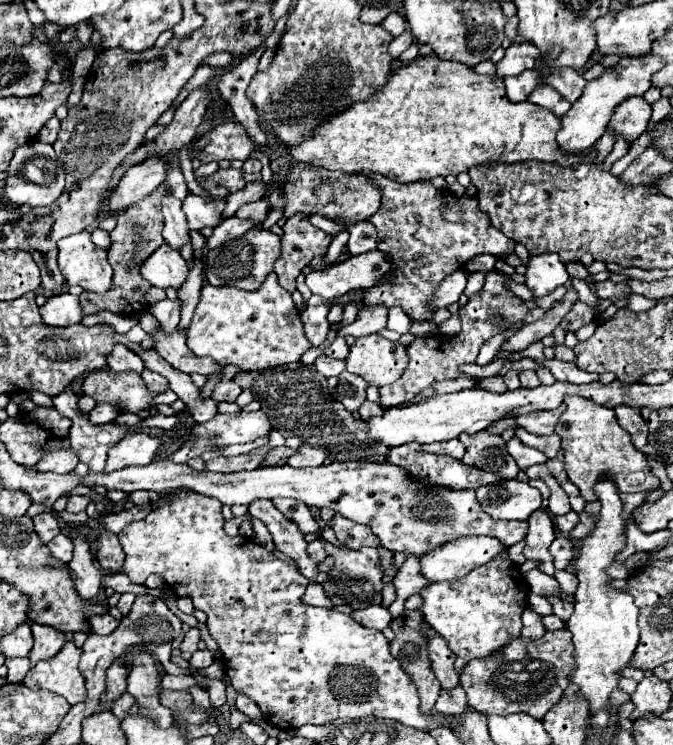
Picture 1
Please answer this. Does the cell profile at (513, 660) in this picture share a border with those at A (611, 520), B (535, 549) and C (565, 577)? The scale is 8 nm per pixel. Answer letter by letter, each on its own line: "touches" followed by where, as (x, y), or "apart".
A: touches (572, 652)
B: apart
C: apart

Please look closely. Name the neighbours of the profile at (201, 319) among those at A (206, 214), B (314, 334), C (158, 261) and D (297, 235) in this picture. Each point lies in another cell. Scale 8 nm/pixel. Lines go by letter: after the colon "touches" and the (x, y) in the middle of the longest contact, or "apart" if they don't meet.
A: apart
B: touches (303, 331)
C: apart
D: touches (279, 283)

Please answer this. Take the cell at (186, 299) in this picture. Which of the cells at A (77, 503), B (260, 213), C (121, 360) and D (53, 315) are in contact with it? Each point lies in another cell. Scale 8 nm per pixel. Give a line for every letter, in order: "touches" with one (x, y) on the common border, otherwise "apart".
A: apart
B: apart
C: apart
D: apart

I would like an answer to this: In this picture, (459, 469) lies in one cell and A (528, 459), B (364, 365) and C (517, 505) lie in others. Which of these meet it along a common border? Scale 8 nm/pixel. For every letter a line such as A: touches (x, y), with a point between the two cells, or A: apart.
A: apart
B: apart
C: touches (489, 484)

